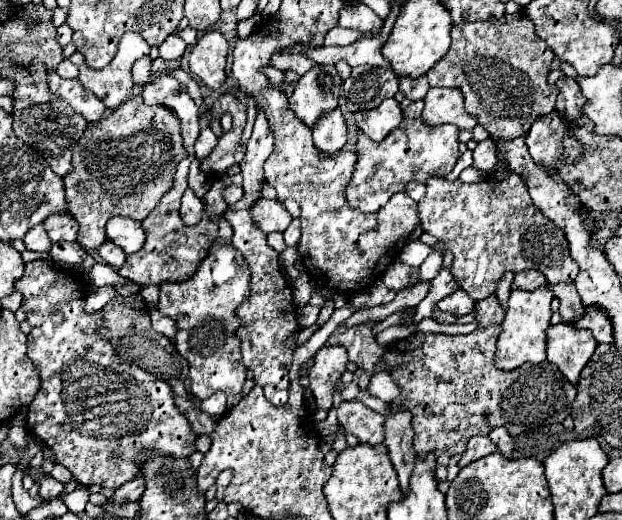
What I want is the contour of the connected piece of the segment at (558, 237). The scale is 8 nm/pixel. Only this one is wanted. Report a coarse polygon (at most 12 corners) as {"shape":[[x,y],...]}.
{"shape":[[522,177],[426,181],[422,229],[474,299],[504,271],[572,283],[564,231]]}

